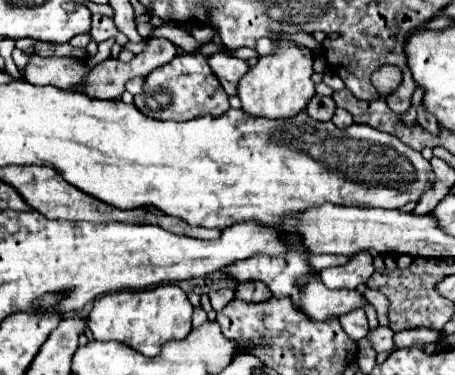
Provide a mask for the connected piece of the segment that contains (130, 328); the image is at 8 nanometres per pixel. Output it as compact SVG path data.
M159 285L145 291L109 293L95 301L89 313L89 327L95 339L119 341L145 357L155 357L173 339L185 339L191 331L193 305L177 285Z

